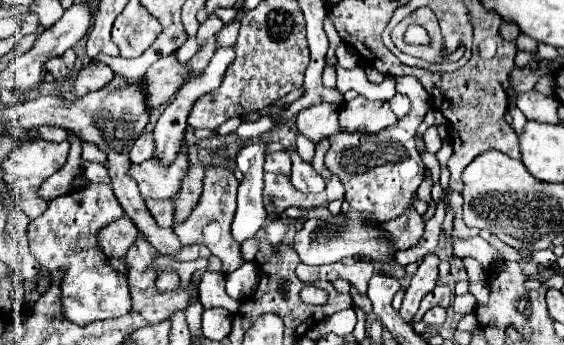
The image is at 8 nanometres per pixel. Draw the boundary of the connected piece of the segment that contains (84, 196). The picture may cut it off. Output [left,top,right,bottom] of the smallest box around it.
[28,183,130,325]

